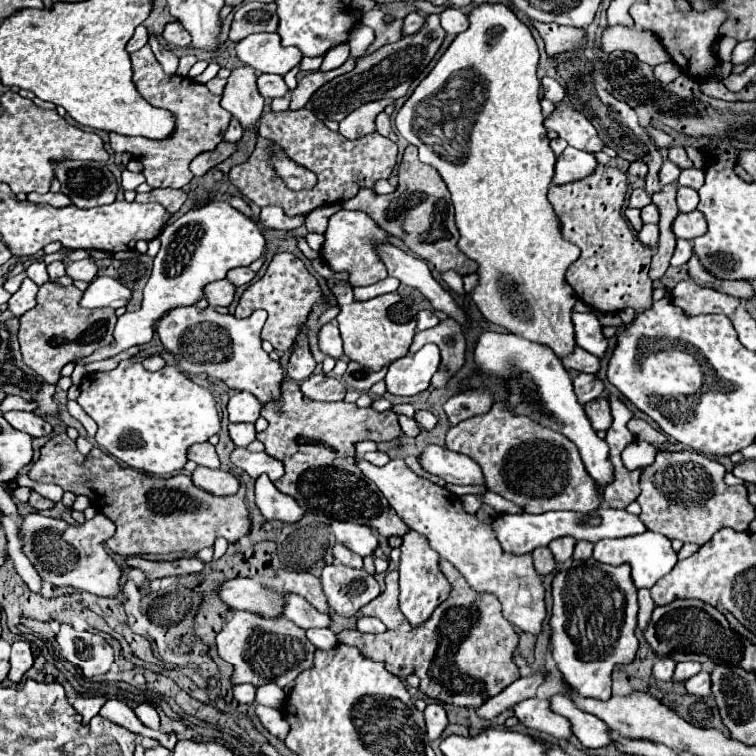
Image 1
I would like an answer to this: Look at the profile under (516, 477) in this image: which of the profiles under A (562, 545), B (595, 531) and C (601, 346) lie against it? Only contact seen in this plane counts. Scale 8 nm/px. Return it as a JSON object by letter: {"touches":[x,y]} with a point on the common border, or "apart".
{"A":"apart","B":{"touches":[562,510]},"C":"apart"}

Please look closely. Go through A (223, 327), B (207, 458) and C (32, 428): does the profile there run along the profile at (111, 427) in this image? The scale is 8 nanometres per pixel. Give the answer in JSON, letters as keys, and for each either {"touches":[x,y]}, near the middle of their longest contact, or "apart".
{"A":{"touches":[183,372]},"B":{"touches":[190,446]},"C":"apart"}

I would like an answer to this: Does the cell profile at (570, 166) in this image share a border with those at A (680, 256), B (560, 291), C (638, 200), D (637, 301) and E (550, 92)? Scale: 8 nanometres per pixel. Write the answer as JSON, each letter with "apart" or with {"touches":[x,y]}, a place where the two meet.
{"A":"apart","B":{"touches":[554,170]},"C":"apart","D":{"touches":[576,179]},"E":"apart"}

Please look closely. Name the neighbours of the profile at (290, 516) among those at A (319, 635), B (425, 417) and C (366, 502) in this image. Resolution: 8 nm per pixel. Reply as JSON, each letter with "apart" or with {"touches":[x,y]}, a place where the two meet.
{"A":"apart","B":"apart","C":{"touches":[290,495]}}

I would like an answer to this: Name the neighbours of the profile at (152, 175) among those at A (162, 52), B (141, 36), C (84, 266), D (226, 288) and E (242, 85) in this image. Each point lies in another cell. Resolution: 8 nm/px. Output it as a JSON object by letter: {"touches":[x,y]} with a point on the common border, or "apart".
{"A":{"touches":[158,61]},"B":{"touches":[138,49]},"C":"apart","D":"apart","E":{"touches":[224,107]}}

